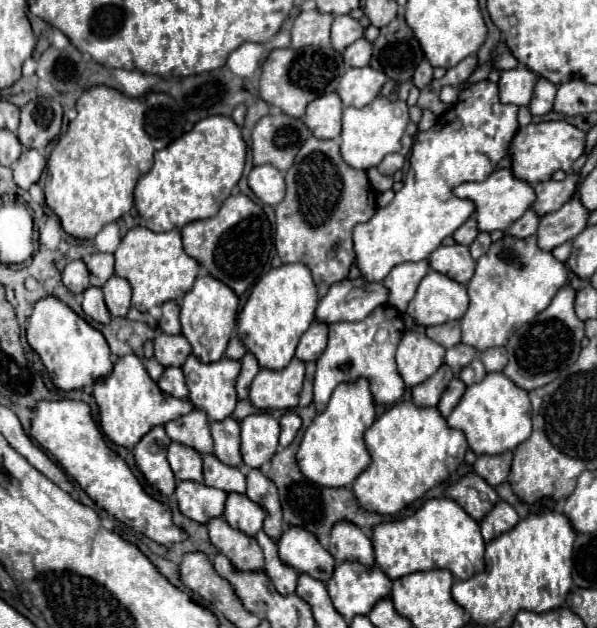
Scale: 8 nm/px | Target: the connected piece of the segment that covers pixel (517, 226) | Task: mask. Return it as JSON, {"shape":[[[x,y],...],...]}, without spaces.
{"shape":[[[530,208],[530,210],[526,210],[526,214],[520,220],[516,220],[512,224],[512,228],[508,228],[508,234],[518,236],[518,238],[528,238],[528,236],[536,234],[538,222],[540,222],[540,216]]]}

